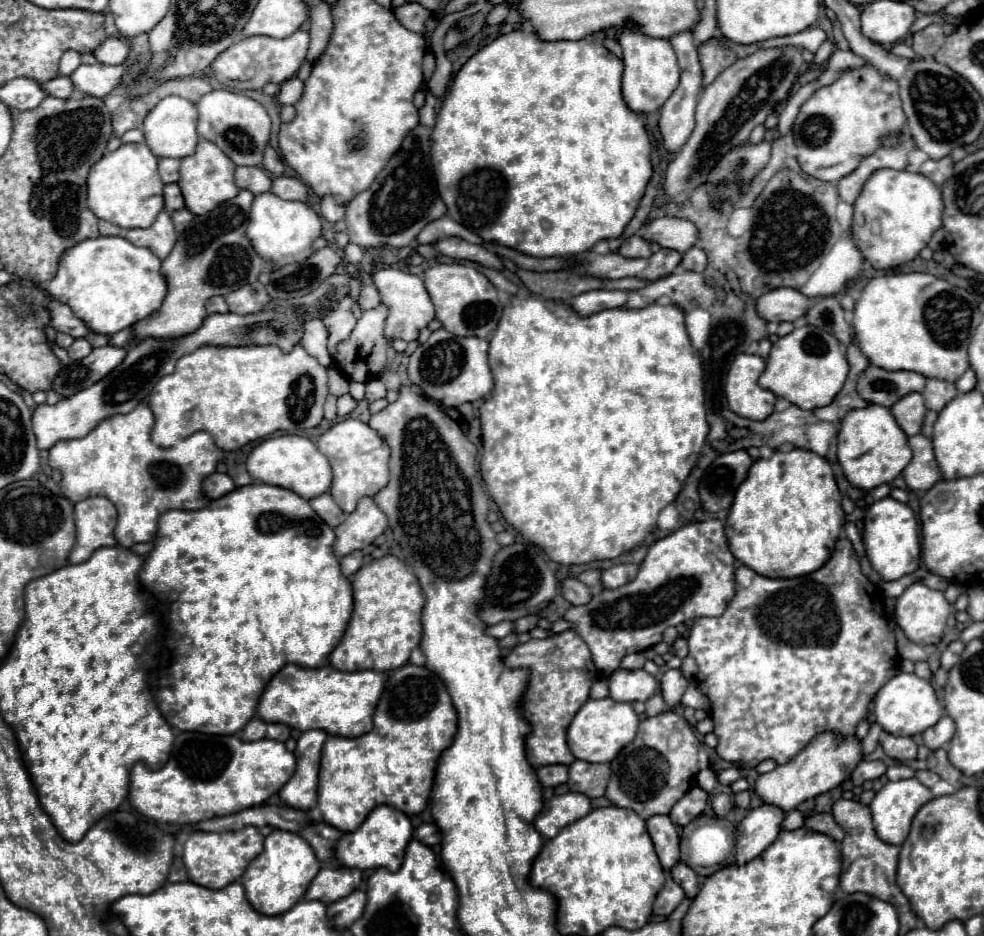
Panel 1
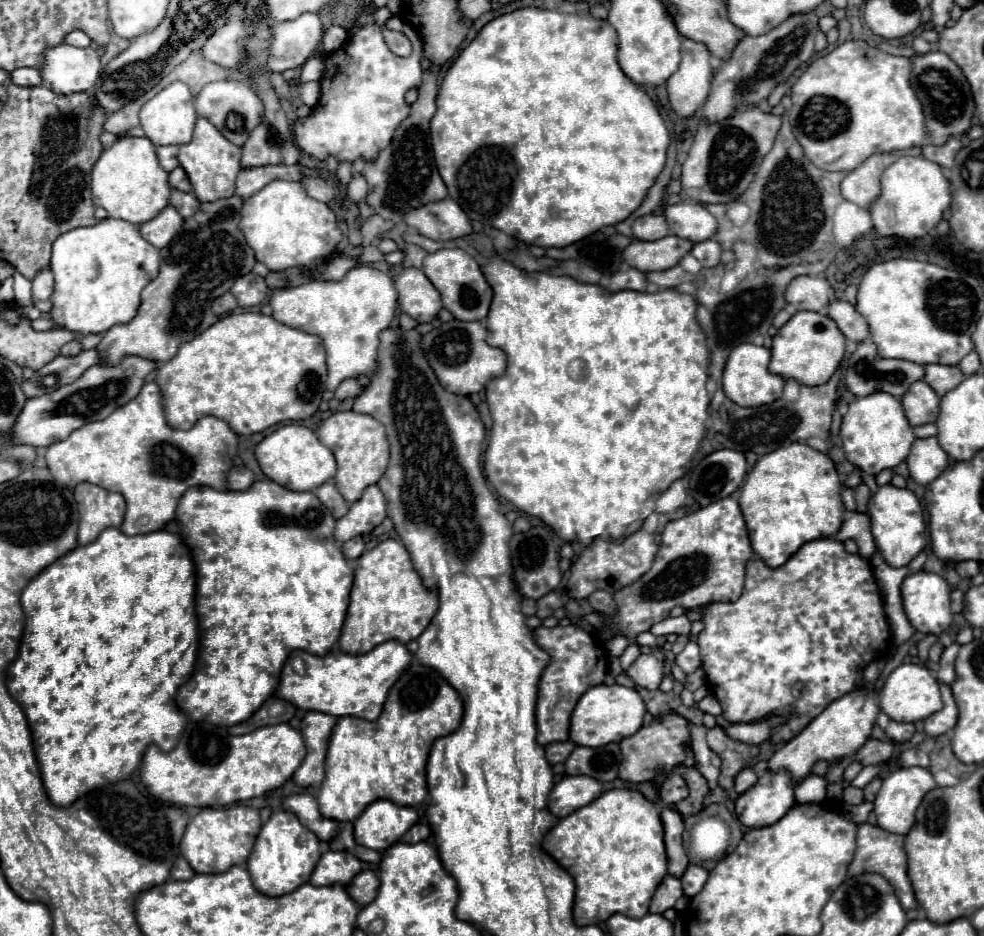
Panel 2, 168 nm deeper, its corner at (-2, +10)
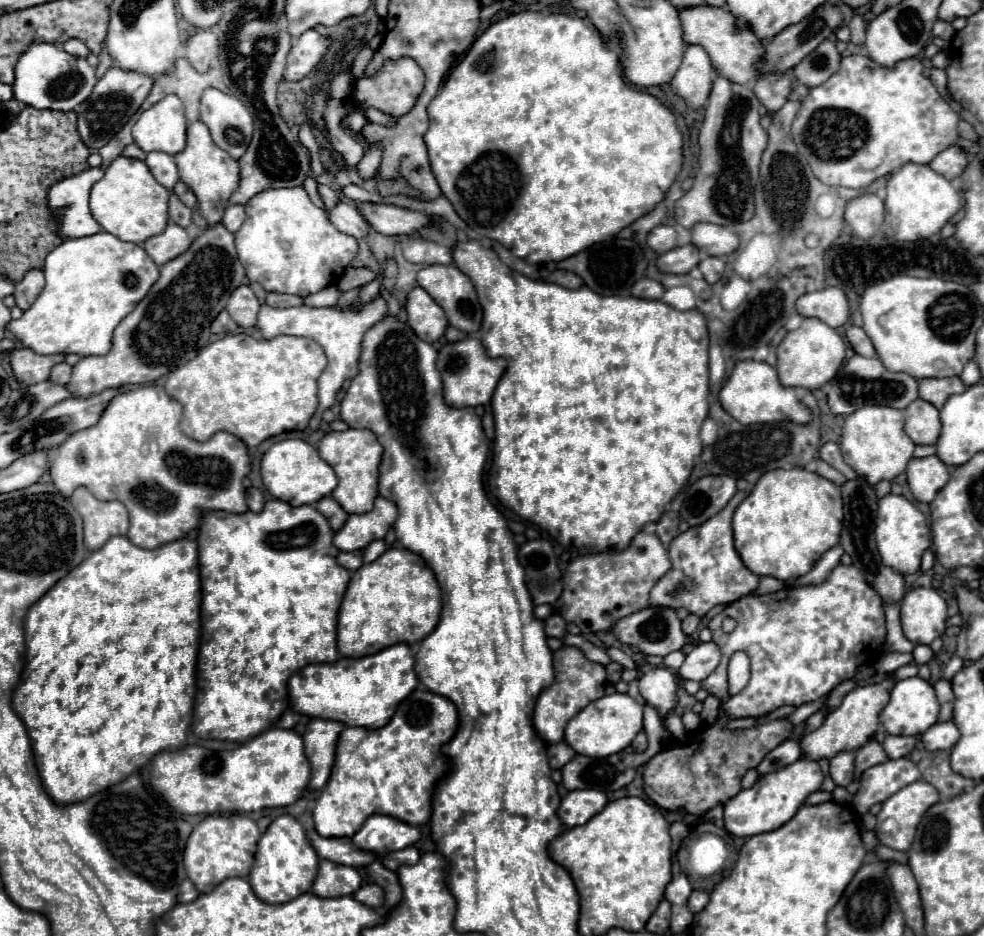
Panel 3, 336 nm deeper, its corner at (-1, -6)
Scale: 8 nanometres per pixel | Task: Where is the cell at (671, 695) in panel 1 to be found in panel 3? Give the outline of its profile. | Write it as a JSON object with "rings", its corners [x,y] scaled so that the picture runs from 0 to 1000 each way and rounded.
{"rings":[[[711,686],[707,692],[697,701],[695,709],[691,712],[689,720],[695,726],[709,726],[713,729],[728,716],[732,707],[732,692],[726,686]]]}

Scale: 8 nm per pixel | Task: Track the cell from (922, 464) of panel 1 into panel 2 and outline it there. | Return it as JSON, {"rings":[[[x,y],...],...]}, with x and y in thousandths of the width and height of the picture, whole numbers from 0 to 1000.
{"rings":[[[932,468],[922,487],[926,511],[932,517],[944,517],[962,500],[962,496],[964,487],[954,479],[952,468]]]}

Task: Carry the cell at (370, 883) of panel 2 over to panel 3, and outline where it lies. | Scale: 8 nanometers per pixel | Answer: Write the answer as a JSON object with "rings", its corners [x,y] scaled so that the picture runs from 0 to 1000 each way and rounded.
{"rings":[[[370,944],[362,955],[360,959],[372,968],[378,968],[378,970],[386,970],[390,966],[390,951],[384,947],[384,944]]]}

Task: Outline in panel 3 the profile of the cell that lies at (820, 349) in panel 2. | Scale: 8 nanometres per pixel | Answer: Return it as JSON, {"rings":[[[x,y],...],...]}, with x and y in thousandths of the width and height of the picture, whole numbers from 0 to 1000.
{"rings":[[[817,340],[813,350],[801,355],[793,370],[789,372],[791,389],[789,395],[793,400],[793,408],[799,412],[815,412],[821,417],[829,417],[846,406],[860,380],[860,368],[852,353],[843,350],[831,340]]]}

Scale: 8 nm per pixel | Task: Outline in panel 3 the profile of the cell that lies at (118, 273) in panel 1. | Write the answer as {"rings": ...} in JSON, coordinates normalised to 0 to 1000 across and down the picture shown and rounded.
{"rings":[[[100,248],[85,254],[65,256],[57,263],[45,282],[47,306],[35,321],[35,325],[22,333],[18,342],[8,344],[8,353],[22,365],[22,370],[37,378],[79,378],[100,380],[112,374],[112,359],[126,338],[130,338],[140,321],[148,316],[152,306],[161,299],[161,284],[142,261],[124,259],[110,248]]]}

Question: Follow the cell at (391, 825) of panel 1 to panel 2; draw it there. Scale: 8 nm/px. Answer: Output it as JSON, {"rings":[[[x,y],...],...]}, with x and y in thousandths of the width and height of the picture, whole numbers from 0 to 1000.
{"rings":[[[381,855],[371,863],[371,868],[361,876],[361,900],[377,908],[393,908],[397,902],[405,900],[408,893],[424,878],[424,865],[418,861],[403,861],[397,855]]]}

